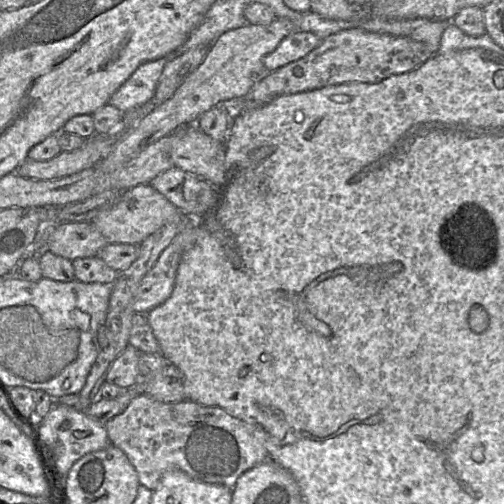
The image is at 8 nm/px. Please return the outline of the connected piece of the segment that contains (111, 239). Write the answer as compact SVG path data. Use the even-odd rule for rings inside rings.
M141 184L126 190L116 204L100 211L90 222L109 243L139 245L165 224L182 225L182 218L185 218L185 214L164 195L149 184Z

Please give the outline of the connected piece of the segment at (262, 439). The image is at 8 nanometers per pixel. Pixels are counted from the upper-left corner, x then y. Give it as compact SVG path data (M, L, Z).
M138 394L121 414L118 414L106 423L106 429L111 443L117 448L121 449L127 455L132 465L135 467L139 477L140 484L150 489L151 491L155 491L157 489L163 474L171 469L181 470L185 472L187 475L189 475L192 479L199 482L224 485L232 489L236 485L239 477L244 472L261 464L269 457L269 453L266 447L267 433L260 424L250 423L239 418L236 418L227 413L221 407L205 406L191 400L185 400L174 403L164 403L148 395Z

